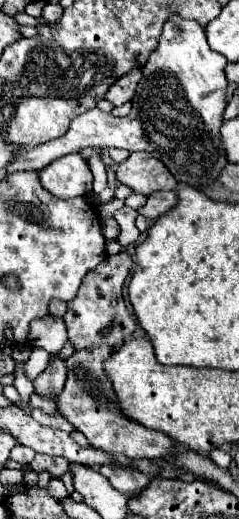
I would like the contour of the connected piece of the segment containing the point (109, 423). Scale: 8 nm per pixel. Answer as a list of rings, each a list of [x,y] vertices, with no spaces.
[[[95,346],[93,350],[75,350],[75,354],[71,358],[67,358],[67,384],[63,388],[63,392],[59,394],[59,410],[61,416],[65,416],[79,432],[85,434],[85,438],[89,440],[91,446],[97,446],[101,450],[109,450],[109,454],[121,454],[125,458],[147,458],[147,460],[159,460],[159,458],[167,458],[173,450],[173,440],[161,432],[149,430],[129,418],[125,418],[115,404],[115,392],[111,388],[111,382],[103,370],[103,360],[107,360],[111,356],[113,348],[111,346]]]

